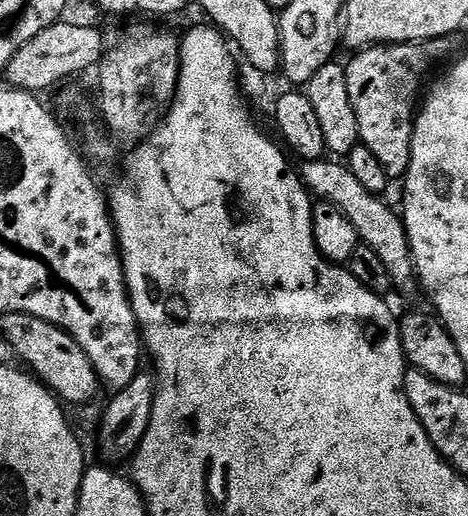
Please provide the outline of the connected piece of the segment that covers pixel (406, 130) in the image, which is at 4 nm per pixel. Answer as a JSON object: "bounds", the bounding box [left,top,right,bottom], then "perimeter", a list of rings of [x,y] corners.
{"bounds":[346,38,452,180],"perimeter":[[[451,38],[431,39],[425,43],[389,43],[379,47],[365,47],[346,63],[346,85],[354,117],[358,117],[360,142],[374,153],[386,169],[389,180],[403,180],[410,165],[412,124],[418,114],[420,86],[435,63],[440,63],[452,51]]]}

